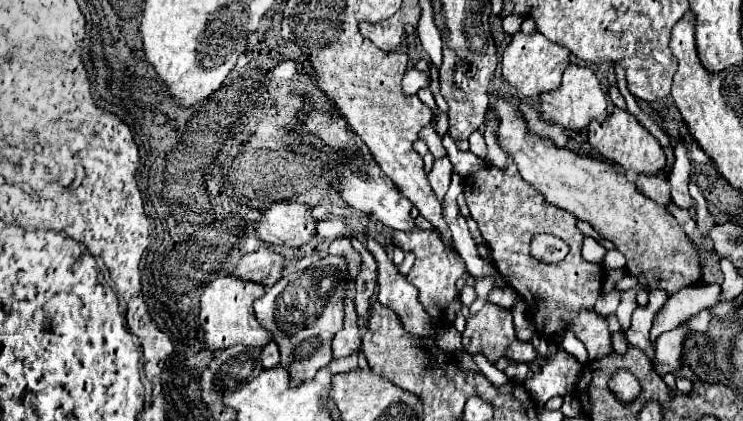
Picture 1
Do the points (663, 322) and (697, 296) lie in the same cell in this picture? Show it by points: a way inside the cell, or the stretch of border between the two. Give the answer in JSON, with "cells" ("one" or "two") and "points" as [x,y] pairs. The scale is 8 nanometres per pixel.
{"cells":"one","points":[[682,308]]}

